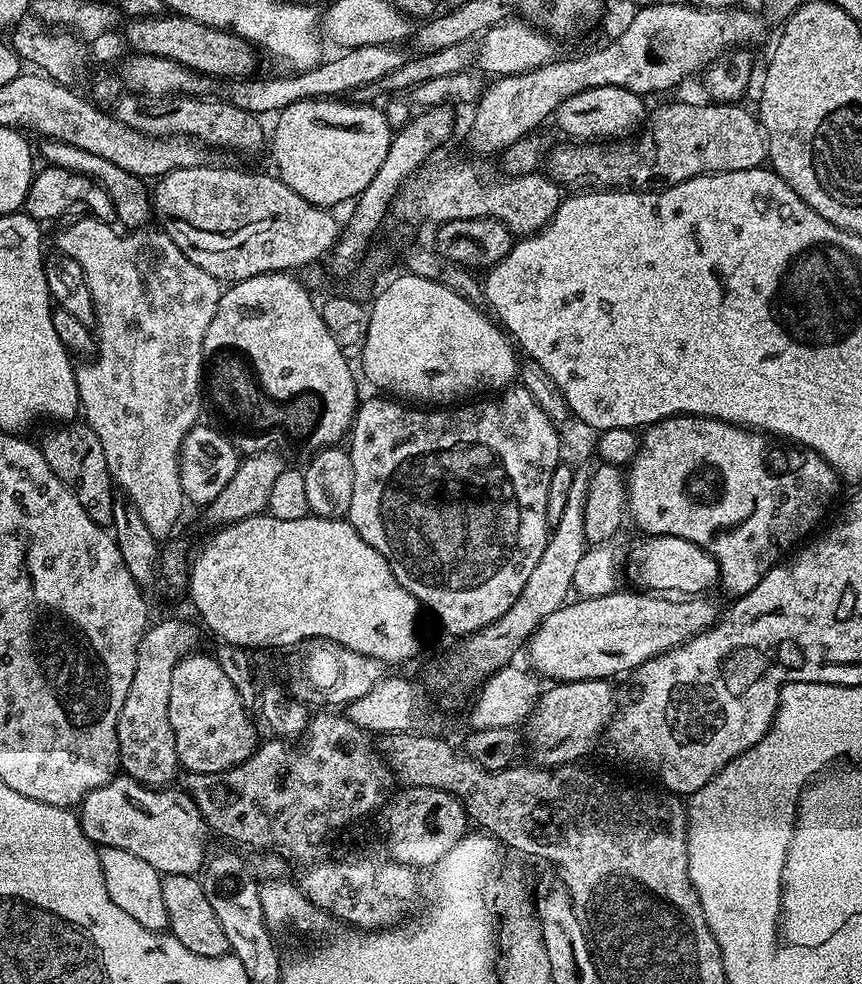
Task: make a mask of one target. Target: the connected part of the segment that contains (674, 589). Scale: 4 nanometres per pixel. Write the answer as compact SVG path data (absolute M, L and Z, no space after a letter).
M660 535L645 537L632 552L634 564L634 576L641 583L643 589L660 594L675 594L678 596L693 596L707 593L708 588L713 588L719 583L720 571L717 563L704 548L696 543L690 543L688 539L675 538L674 535Z

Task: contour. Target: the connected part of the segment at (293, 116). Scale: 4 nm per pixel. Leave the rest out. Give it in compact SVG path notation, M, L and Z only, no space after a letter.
M336 98L299 100L277 113L275 120L274 130L272 132L271 129L270 132L270 148L272 144L278 178L312 205L329 210L338 204L353 201L374 180L384 163L394 135L381 107L374 104L353 104Z

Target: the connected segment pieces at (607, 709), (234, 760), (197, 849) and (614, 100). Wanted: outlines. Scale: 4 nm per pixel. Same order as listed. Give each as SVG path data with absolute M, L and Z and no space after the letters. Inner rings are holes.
M569 680L545 687L532 707L526 728L536 739L536 760L540 766L555 766L579 761L592 748L596 735L605 731L614 715L612 688L608 680Z
M200 655L184 656L178 662L178 666L174 666L174 675L170 678L168 721L174 730L174 742L181 769L190 772L225 772L227 768L247 760L256 751L256 728L248 717L249 709L244 700L238 694L238 690L234 690L234 682L226 678L222 666L218 666L215 655Z
M123 774L106 786L90 790L78 805L80 825L86 838L100 848L130 850L142 862L150 862L161 874L199 873L206 863L204 832L206 825L196 803L188 793L172 786L148 788ZM176 791L176 792L175 792Z
M594 86L590 90L582 90L578 94L570 94L570 98L566 98L566 102L562 102L562 106L556 108L554 121L556 120L557 126L569 136L569 141L616 142L621 138L631 137L645 123L646 108L644 112L644 104L646 104L645 97L625 88L619 88L618 86Z

